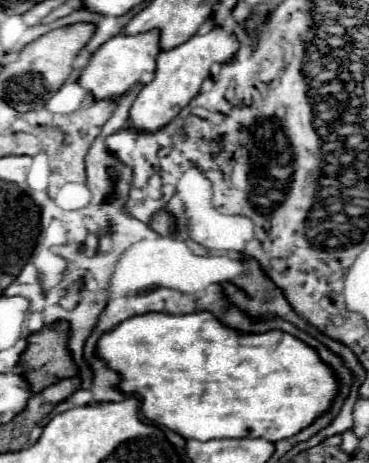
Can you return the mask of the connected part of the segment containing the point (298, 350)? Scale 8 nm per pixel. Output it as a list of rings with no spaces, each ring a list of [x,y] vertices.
[[[201,311],[201,313],[191,313],[191,315],[169,315],[169,313],[145,313],[145,315],[137,315],[131,319],[125,319],[123,323],[119,323],[117,327],[113,327],[111,331],[107,331],[105,335],[101,335],[101,339],[97,341],[95,347],[95,355],[111,369],[115,371],[121,381],[117,385],[117,389],[125,395],[135,395],[141,399],[141,413],[157,423],[163,425],[167,429],[171,429],[173,433],[185,437],[185,439],[197,439],[197,441],[211,441],[211,439],[241,439],[241,437],[261,437],[267,441],[281,441],[287,439],[295,433],[299,433],[301,429],[305,429],[307,425],[311,425],[321,413],[325,413],[337,393],[337,381],[333,379],[333,371],[319,359],[317,351],[307,347],[305,343],[301,343],[299,339],[295,339],[289,333],[283,331],[269,331],[269,333],[261,333],[261,335],[245,335],[245,333],[237,333],[229,327],[223,327],[209,311]]]

